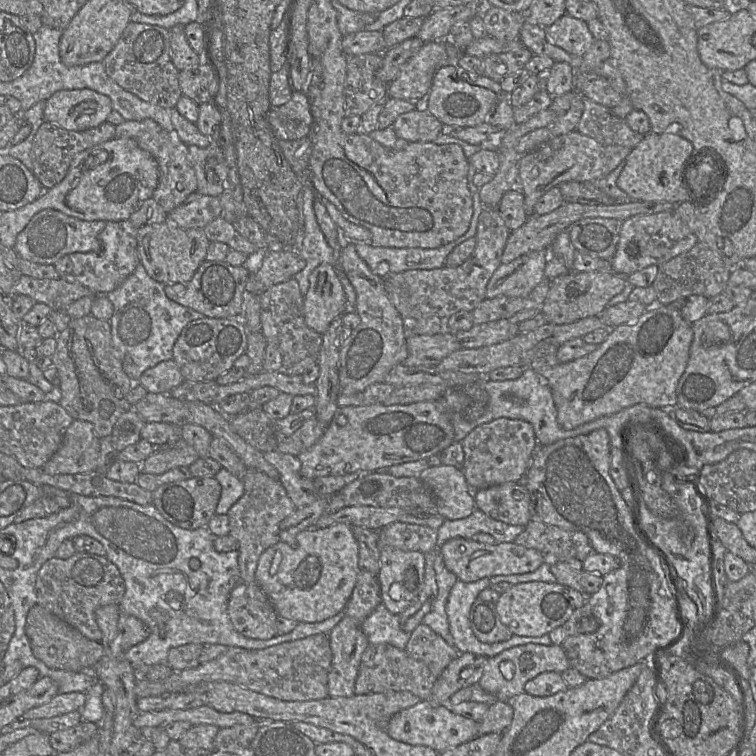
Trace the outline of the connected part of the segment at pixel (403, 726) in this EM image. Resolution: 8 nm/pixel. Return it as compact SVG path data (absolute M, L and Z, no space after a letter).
M421 700L416 705L396 713L390 720L387 733L397 741L410 745L428 746L438 753L457 747L479 737L479 723L452 712L444 705Z

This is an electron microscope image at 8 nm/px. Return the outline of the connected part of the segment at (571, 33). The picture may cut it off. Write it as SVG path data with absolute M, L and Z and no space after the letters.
M567 13L548 26L545 32L550 43L578 57L582 57L594 42L587 22Z

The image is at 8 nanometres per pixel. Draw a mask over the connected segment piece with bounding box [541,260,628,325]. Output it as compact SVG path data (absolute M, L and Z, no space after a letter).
M610 260L601 261L601 267L595 271L571 271L557 276L550 281L550 289L541 313L548 323L559 325L599 316L607 308L608 302L623 291L627 282L626 277L628 276L616 273L612 269Z

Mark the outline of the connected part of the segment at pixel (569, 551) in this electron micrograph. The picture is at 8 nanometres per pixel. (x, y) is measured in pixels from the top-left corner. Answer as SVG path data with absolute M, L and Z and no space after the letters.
M535 516L516 537L515 542L541 552L544 562L549 565L573 558L584 561L593 552L585 533L546 524Z

